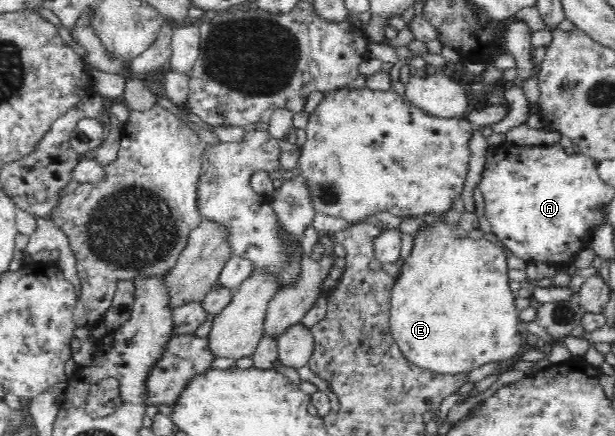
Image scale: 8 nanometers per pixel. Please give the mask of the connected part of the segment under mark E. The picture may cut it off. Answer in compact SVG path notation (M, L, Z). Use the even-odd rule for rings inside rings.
M452 215L439 216L437 221L419 221L409 255L399 265L390 291L388 326L402 354L419 367L448 374L470 372L492 361L512 361L525 341L517 330L516 294L509 287L507 267L501 245L479 232L463 233Z

